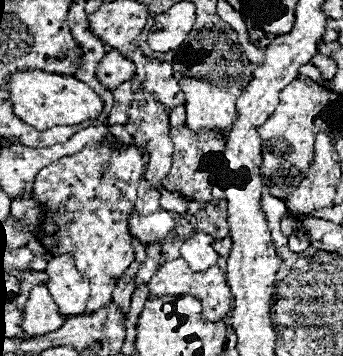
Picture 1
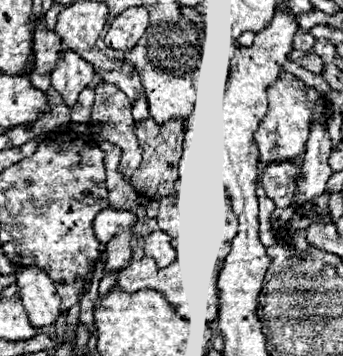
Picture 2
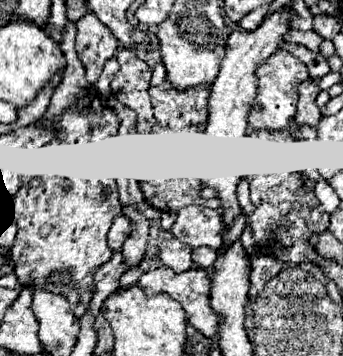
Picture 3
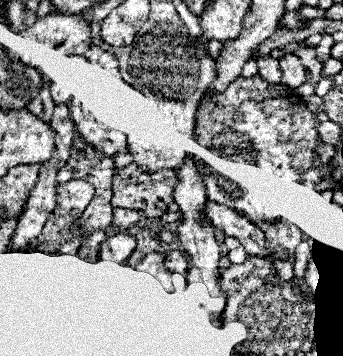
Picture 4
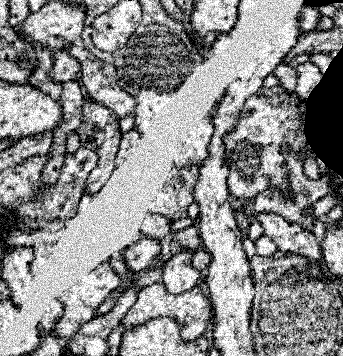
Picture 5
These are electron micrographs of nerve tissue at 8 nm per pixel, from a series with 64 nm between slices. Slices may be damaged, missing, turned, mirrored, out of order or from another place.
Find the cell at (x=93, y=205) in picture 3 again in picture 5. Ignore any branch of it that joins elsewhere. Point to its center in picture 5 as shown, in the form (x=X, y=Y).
(x=49, y=224)

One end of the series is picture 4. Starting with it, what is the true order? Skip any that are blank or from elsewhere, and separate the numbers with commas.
4, 5, 1, 2, 3

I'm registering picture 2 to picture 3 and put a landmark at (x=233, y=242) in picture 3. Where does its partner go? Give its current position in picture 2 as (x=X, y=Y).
(x=249, y=236)

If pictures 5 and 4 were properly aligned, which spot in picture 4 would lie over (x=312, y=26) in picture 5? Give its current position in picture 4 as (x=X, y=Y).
(x=287, y=13)

